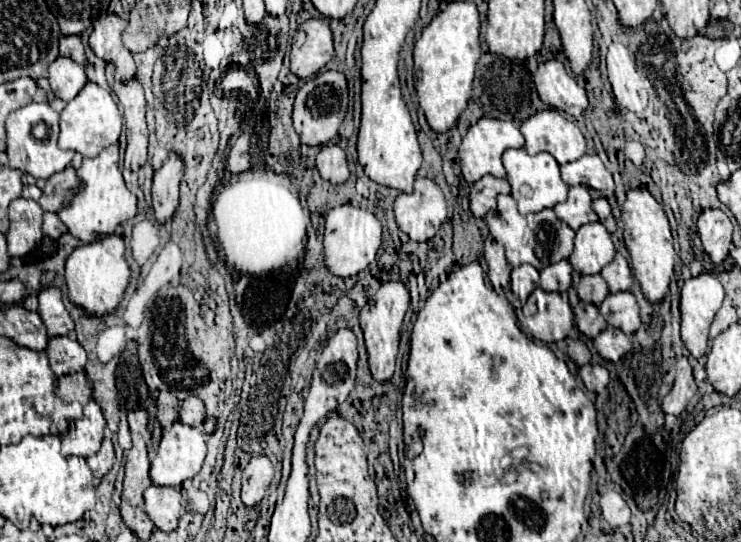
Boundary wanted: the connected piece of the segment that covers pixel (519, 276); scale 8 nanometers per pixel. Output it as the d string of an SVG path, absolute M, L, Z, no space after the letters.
M520 265L512 269L512 293L522 303L536 287L538 287L538 271L532 265Z

